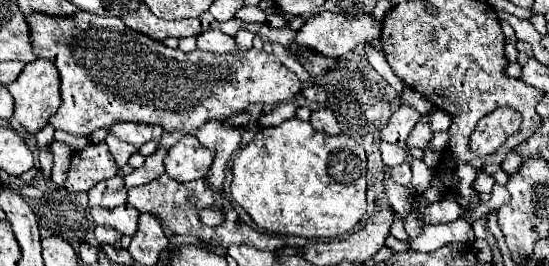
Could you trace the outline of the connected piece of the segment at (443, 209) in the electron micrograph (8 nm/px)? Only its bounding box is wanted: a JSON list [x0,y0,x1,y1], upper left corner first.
[423,201,463,225]

